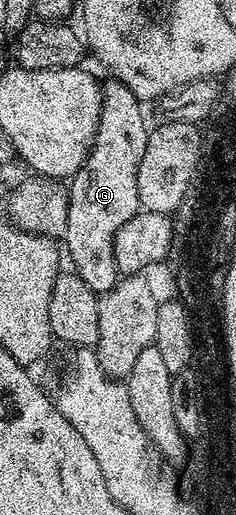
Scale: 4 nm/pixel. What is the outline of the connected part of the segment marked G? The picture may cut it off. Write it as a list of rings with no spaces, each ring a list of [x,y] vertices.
[[[113,78],[107,79],[107,84],[104,84],[104,91],[102,93],[102,109],[100,110],[100,118],[98,119],[98,129],[96,130],[96,138],[94,139],[94,145],[90,147],[90,153],[85,162],[80,166],[80,170],[68,184],[68,191],[70,193],[70,201],[68,202],[68,222],[66,223],[66,230],[64,233],[64,241],[66,240],[66,248],[64,244],[64,252],[70,255],[70,260],[73,271],[78,274],[79,278],[92,289],[94,293],[101,294],[112,290],[118,285],[120,279],[120,273],[117,268],[116,258],[113,256],[113,242],[116,238],[116,232],[120,229],[120,226],[128,222],[129,219],[139,213],[140,205],[138,203],[138,175],[140,174],[140,158],[144,158],[144,146],[146,145],[146,138],[148,135],[148,123],[142,117],[143,105],[132,94],[132,90],[128,90],[124,86],[124,82],[115,80]]]

